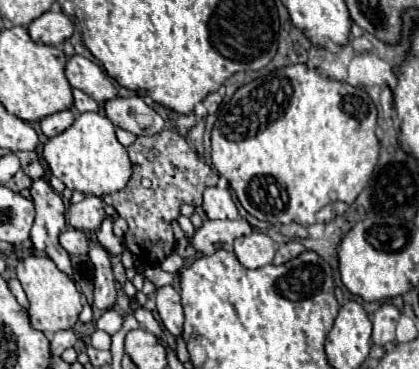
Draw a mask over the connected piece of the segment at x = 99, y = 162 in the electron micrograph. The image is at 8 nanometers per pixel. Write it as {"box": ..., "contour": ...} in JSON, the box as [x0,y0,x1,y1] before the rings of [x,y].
{"box":[43,113,133,197],"contour":[[[81,113],[69,129],[45,143],[43,155],[51,173],[61,179],[67,189],[95,197],[121,191],[133,173],[127,149],[117,141],[115,125],[103,113]]]}

